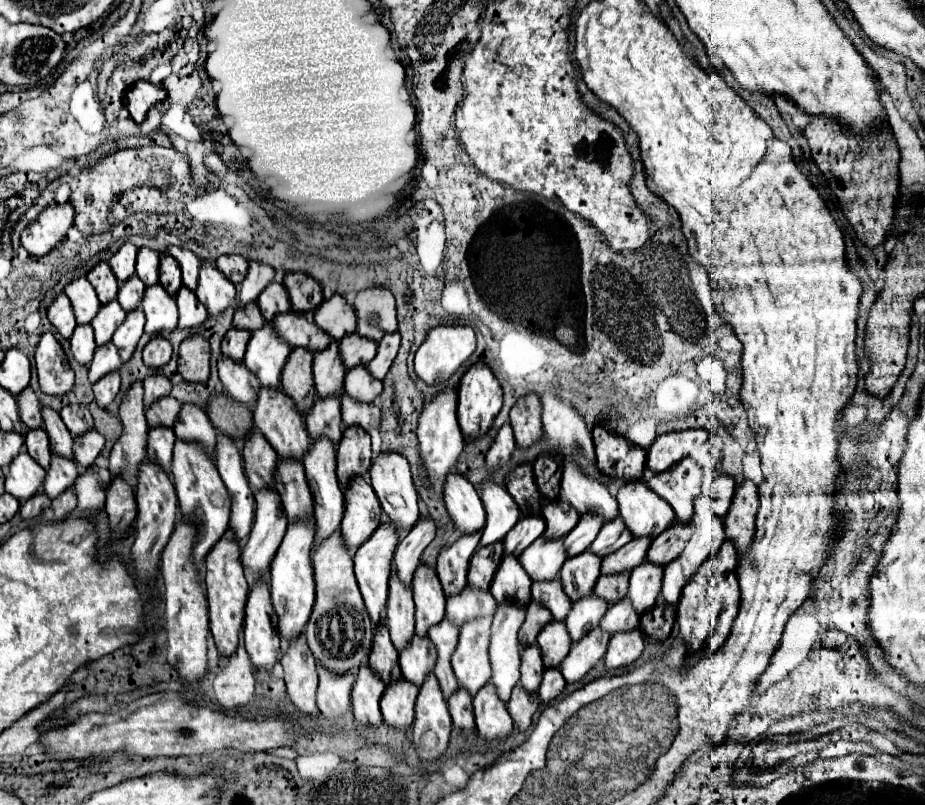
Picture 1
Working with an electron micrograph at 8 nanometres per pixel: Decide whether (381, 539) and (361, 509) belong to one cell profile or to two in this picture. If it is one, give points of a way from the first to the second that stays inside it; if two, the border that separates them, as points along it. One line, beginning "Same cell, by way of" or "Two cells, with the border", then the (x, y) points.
Two cells, with the border (353, 554), (366, 540), (368, 540), (368, 538), (370, 538), (370, 536), (372, 536), (372, 534), (380, 527), (380, 524), (383, 521)

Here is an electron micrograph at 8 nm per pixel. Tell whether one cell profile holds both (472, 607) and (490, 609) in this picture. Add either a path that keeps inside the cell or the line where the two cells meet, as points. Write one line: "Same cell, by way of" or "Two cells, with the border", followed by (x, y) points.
Same cell, by way of (481, 613)

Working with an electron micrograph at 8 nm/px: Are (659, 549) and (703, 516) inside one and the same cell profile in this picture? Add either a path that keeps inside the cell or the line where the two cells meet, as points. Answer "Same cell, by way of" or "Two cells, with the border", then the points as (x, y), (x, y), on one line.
Two cells, with the border (682, 555), (684, 548), (688, 543), (688, 540), (690, 540), (693, 534), (693, 526), (691, 523)

